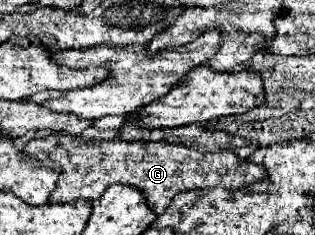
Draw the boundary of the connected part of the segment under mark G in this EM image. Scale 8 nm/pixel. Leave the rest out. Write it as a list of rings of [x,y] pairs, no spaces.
[[[51,133],[45,139],[31,141],[25,149],[27,155],[35,159],[51,159],[61,163],[59,187],[55,187],[51,195],[51,203],[71,203],[77,199],[99,199],[105,189],[113,183],[127,183],[139,187],[151,209],[161,215],[173,201],[177,193],[191,189],[209,189],[209,187],[225,187],[225,189],[241,189],[255,181],[267,177],[263,165],[255,165],[247,159],[237,157],[231,151],[215,151],[201,153],[189,149],[179,143],[167,141],[85,141],[81,135],[69,133]]]

